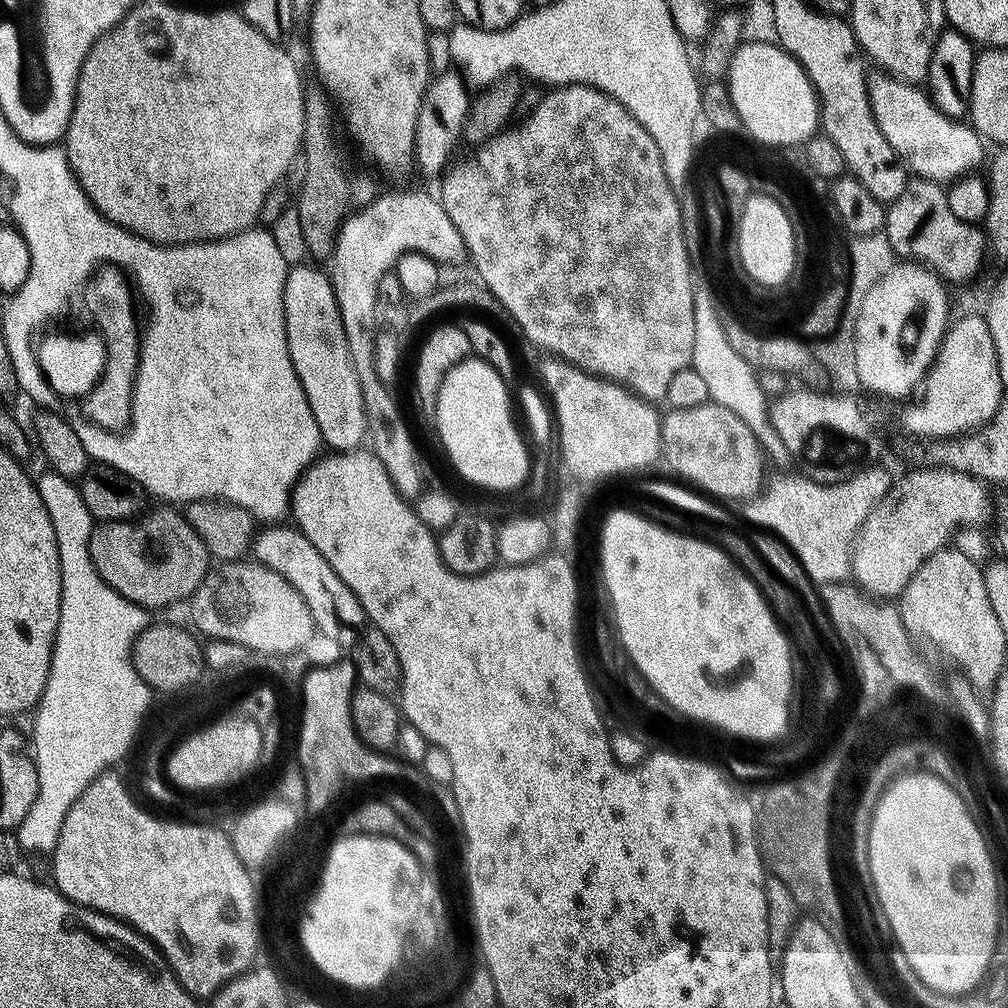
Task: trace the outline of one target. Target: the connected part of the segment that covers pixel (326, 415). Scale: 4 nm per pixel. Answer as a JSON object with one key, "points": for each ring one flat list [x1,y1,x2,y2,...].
{"points":[[306,264,293,265,283,288,283,312,290,362,294,366,294,374,298,374,298,382,302,382,306,402,310,402,310,414,314,414,314,422,318,422,321,441,333,452,351,452,353,448,361,447,368,431,368,412,364,409,362,386,350,358,345,327,342,326,341,312,338,310,337,299,334,298,331,277,325,271,323,273]]}

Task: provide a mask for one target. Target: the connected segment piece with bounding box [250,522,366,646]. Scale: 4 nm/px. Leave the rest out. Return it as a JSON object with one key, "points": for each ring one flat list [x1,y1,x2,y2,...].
{"points":[[276,522,271,526,261,527,252,537,251,555,256,562,277,571,298,590,310,610,317,633,334,639,341,646,355,645,358,633,366,624,362,602,358,602,354,590,350,590,350,586,346,586,346,582,342,582,342,578,334,574,334,566,330,566,330,562,326,562,326,558,322,558,322,554,314,550,314,542,310,542,310,538,306,538,306,534,302,534,299,528,287,528,286,525,284,522]]}

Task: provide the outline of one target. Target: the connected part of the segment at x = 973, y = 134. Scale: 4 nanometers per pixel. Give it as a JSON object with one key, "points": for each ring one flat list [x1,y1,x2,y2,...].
{"points":[[876,70,868,77,868,97,874,110,874,122,878,122,878,130,882,130,886,142,894,146,894,150,917,177,937,182,955,182,962,176,975,173,976,167,983,162,986,144,980,133,971,123,952,120,938,111,932,103,931,95,923,87,899,80,897,76,890,76,883,70]]}

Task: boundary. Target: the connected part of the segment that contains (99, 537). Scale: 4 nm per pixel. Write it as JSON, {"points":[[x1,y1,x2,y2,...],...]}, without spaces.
{"points":[[172,506,156,507,160,508,145,511,139,518,93,525,88,543,91,561,106,586,145,610,187,601,210,569,206,546,187,515]]}

